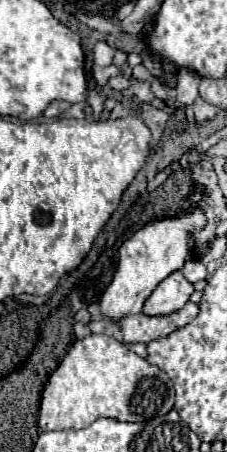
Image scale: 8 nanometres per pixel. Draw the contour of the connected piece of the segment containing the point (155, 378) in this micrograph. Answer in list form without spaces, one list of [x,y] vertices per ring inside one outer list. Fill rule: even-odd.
[[[87,335],[77,339],[57,369],[49,375],[43,393],[41,393],[41,407],[39,407],[39,427],[43,431],[55,429],[83,429],[91,425],[99,417],[111,417],[117,421],[149,421],[153,417],[167,415],[173,409],[175,391],[173,381],[165,371],[155,365],[149,365],[143,357],[129,351],[123,343],[109,335]]]

